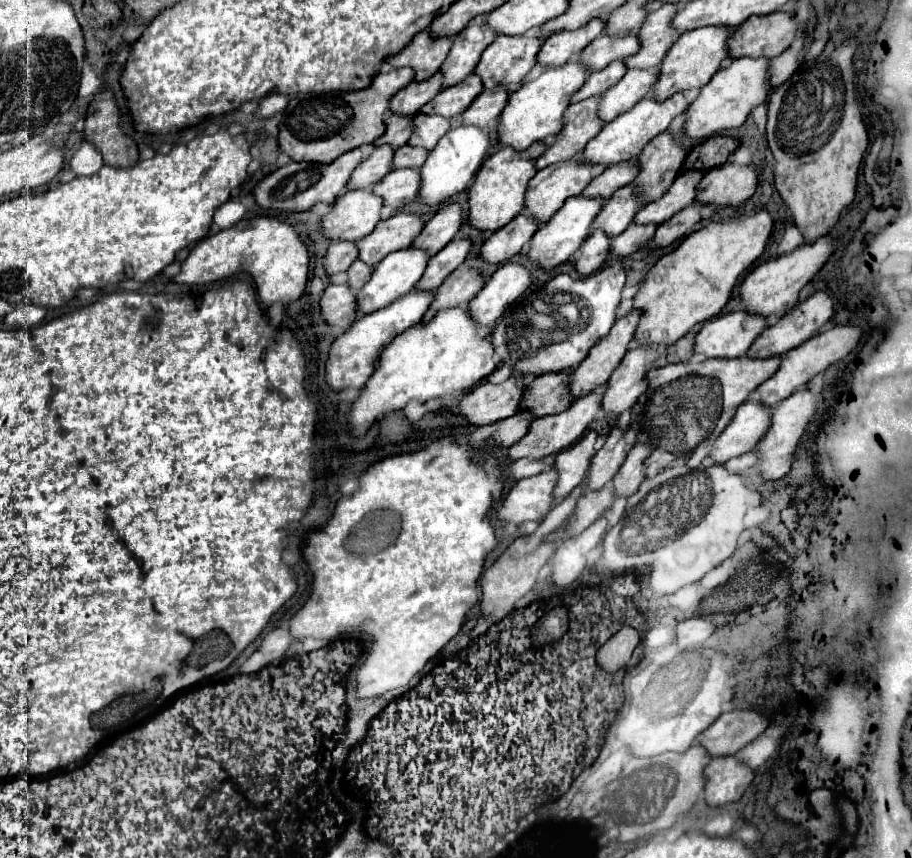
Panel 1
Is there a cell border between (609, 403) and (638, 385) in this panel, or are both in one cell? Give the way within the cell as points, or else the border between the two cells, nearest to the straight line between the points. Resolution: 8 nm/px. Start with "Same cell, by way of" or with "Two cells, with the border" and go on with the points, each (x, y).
Same cell, by way of (635, 389)

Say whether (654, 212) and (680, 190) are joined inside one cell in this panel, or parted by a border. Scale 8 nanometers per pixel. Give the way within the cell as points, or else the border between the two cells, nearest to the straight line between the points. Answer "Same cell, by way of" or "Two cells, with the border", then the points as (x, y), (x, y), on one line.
Same cell, by way of (671, 207)

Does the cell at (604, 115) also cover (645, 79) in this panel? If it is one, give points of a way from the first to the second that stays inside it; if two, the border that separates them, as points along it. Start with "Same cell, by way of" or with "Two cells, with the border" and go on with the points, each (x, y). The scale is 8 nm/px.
Same cell, by way of (626, 96)

